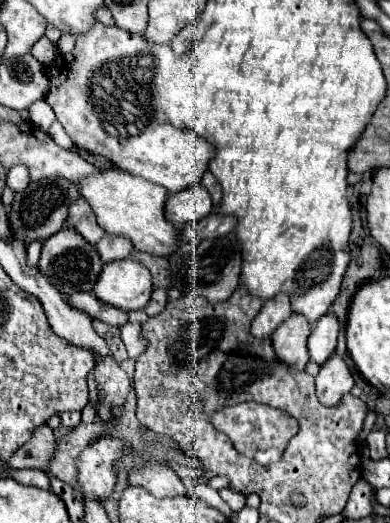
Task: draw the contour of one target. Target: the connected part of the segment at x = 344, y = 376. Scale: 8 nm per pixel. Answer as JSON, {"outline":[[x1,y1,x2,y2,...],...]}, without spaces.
{"outline":[[332,356,322,364,320,374,316,376,316,396,320,404,336,406,350,390,354,388,354,378,342,358]]}

